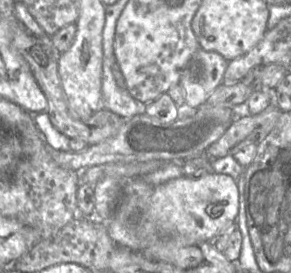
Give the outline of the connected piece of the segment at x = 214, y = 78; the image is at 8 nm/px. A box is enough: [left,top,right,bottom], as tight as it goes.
[179,48,228,108]

